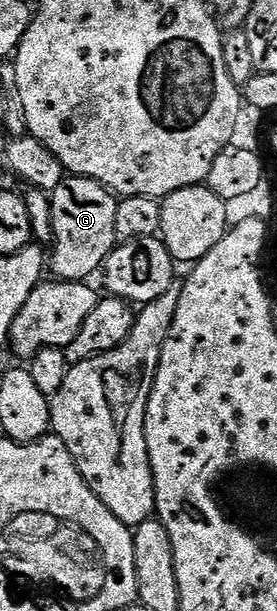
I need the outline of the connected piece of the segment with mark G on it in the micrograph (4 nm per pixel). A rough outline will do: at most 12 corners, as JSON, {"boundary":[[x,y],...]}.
{"boundary":[[67,177],[49,192],[48,267],[86,281],[119,242],[113,191]]}

